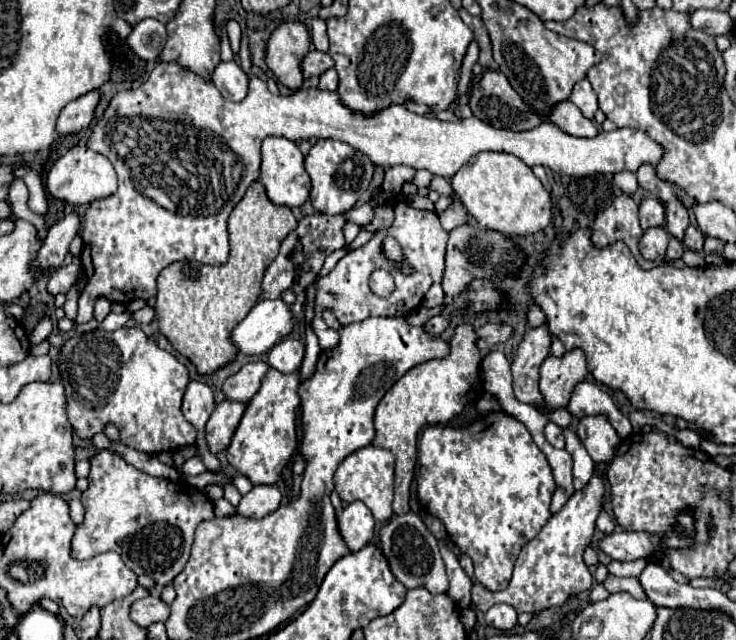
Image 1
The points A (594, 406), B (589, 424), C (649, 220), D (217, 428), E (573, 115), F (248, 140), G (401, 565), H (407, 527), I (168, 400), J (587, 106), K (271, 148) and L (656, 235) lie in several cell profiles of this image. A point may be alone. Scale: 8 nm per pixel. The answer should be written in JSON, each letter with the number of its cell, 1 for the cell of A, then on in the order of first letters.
{"A":1,"B":2,"C":3,"D":4,"E":5,"F":6,"G":7,"H":7,"I":8,"J":9,"K":10,"L":11}

